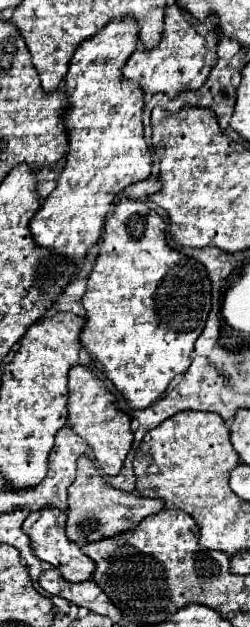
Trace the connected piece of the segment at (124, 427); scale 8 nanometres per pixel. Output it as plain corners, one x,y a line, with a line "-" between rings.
74,365
70,369
68,391
68,425
92,447
98,467
106,475
118,475
134,441
130,417
116,407
116,397
106,389
104,381
90,367

